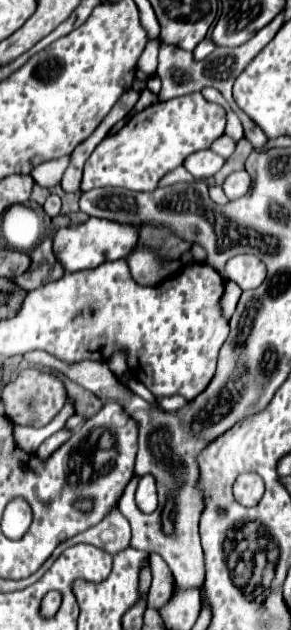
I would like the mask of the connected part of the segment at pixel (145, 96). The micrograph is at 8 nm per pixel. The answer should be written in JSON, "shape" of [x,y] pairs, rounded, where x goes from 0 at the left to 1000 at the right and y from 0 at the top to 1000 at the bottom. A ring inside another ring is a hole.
{"shape":[[[509,138],[481,148],[481,157],[474,157],[474,163],[467,163],[467,176],[488,176],[495,170],[509,170],[509,167],[522,167],[522,163],[536,163],[543,160],[543,151],[536,148],[522,148]]]}

